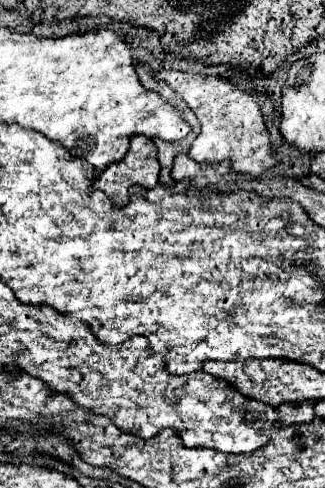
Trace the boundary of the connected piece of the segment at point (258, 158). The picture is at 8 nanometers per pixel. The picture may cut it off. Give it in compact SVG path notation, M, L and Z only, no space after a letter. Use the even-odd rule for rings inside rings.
M157 71L155 77L169 83L201 121L201 135L191 145L193 161L219 163L223 159L231 159L235 171L249 173L253 177L263 175L277 163L275 155L271 153L269 133L257 101L235 83L217 75L191 75L183 71Z

